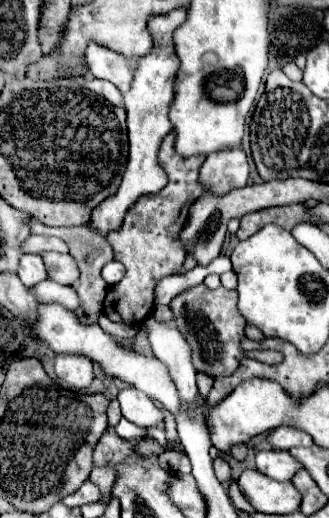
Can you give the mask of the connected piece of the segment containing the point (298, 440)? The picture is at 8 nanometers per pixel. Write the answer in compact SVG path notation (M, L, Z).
M276 428L268 432L268 444L274 450L290 450L294 446L312 446L312 438L296 428Z

